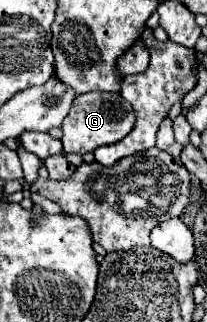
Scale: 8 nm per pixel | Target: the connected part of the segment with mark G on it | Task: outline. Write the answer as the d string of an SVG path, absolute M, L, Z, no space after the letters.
M100 91L82 93L76 97L68 117L62 121L62 131L64 131L62 151L88 153L88 151L94 151L96 147L118 143L134 129L134 123L136 123L134 109L120 93L100 93Z

